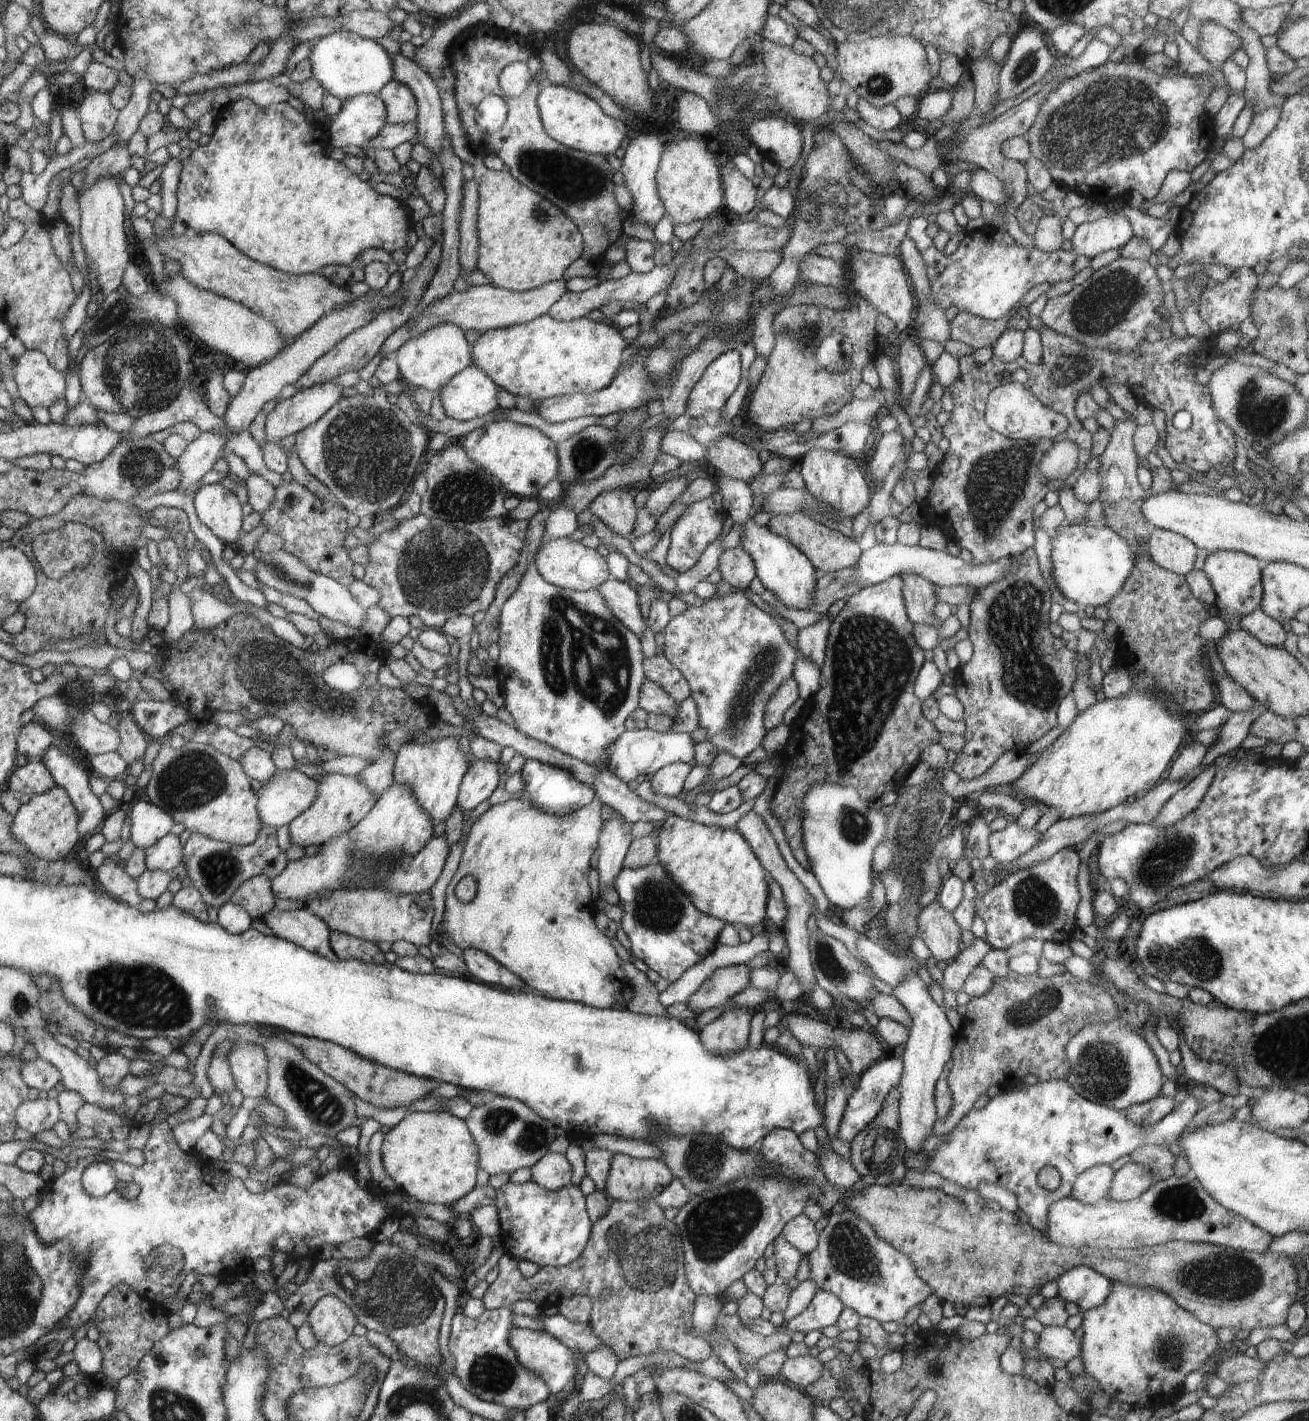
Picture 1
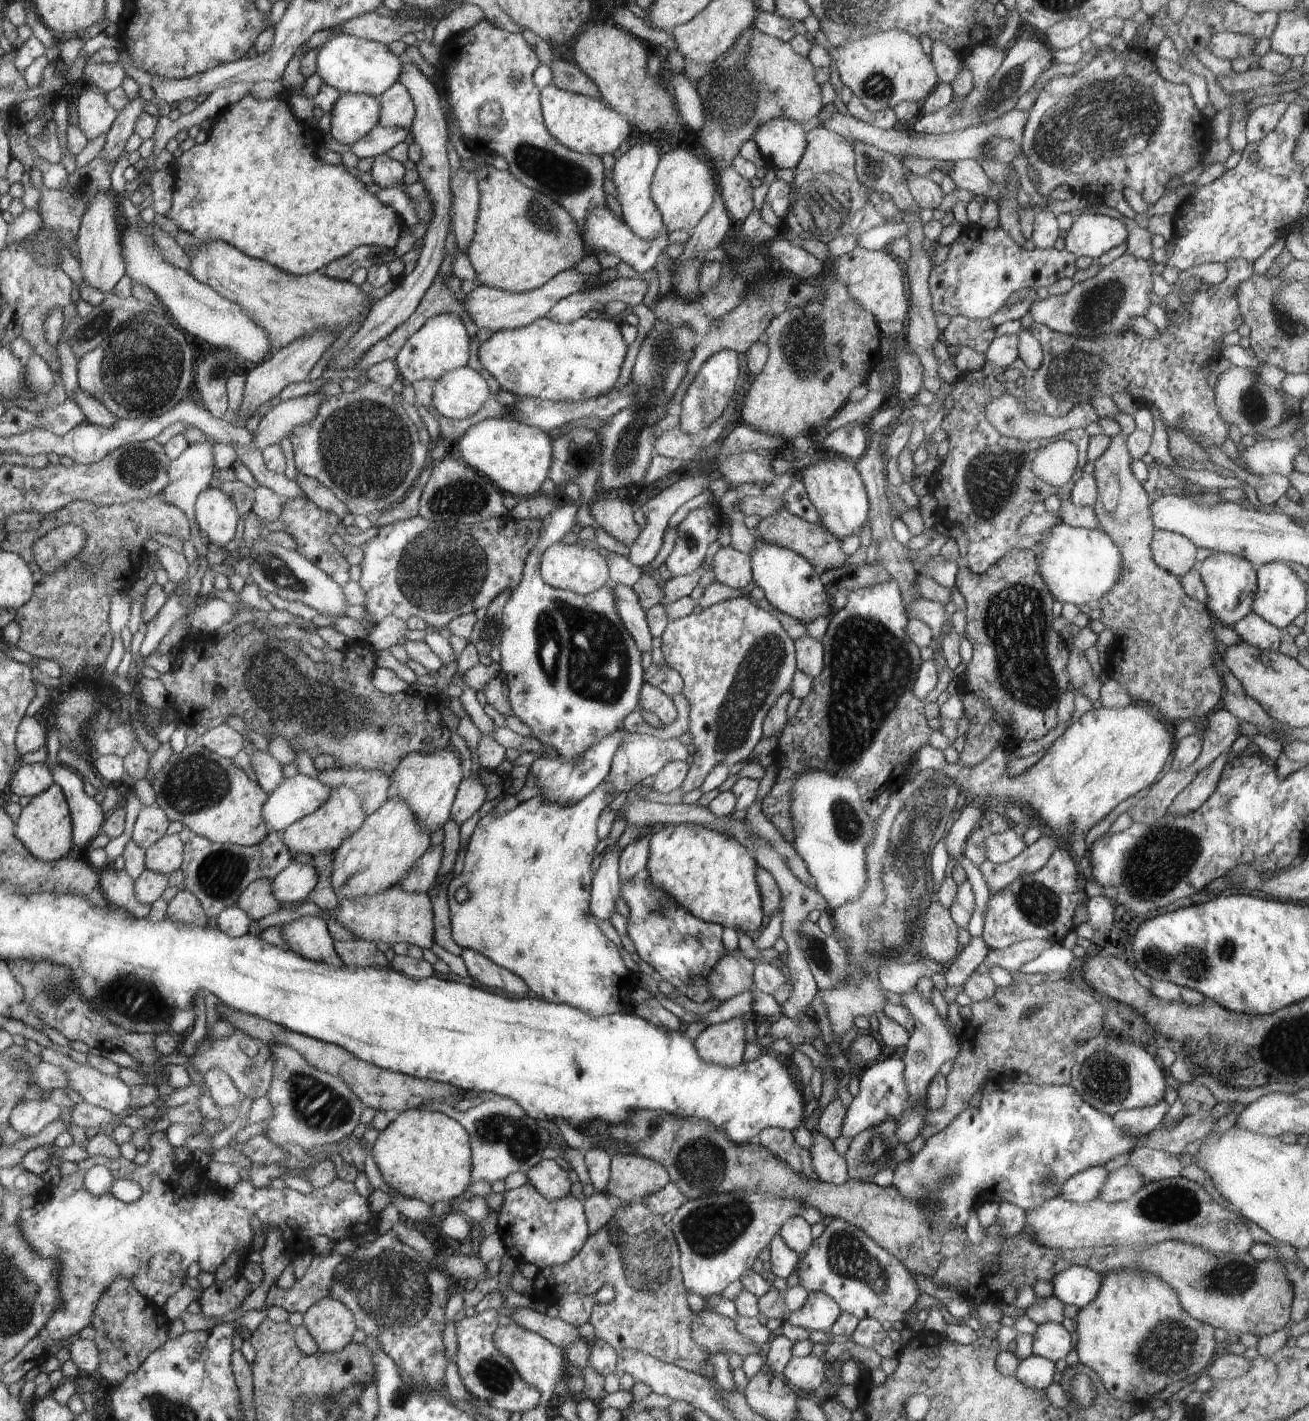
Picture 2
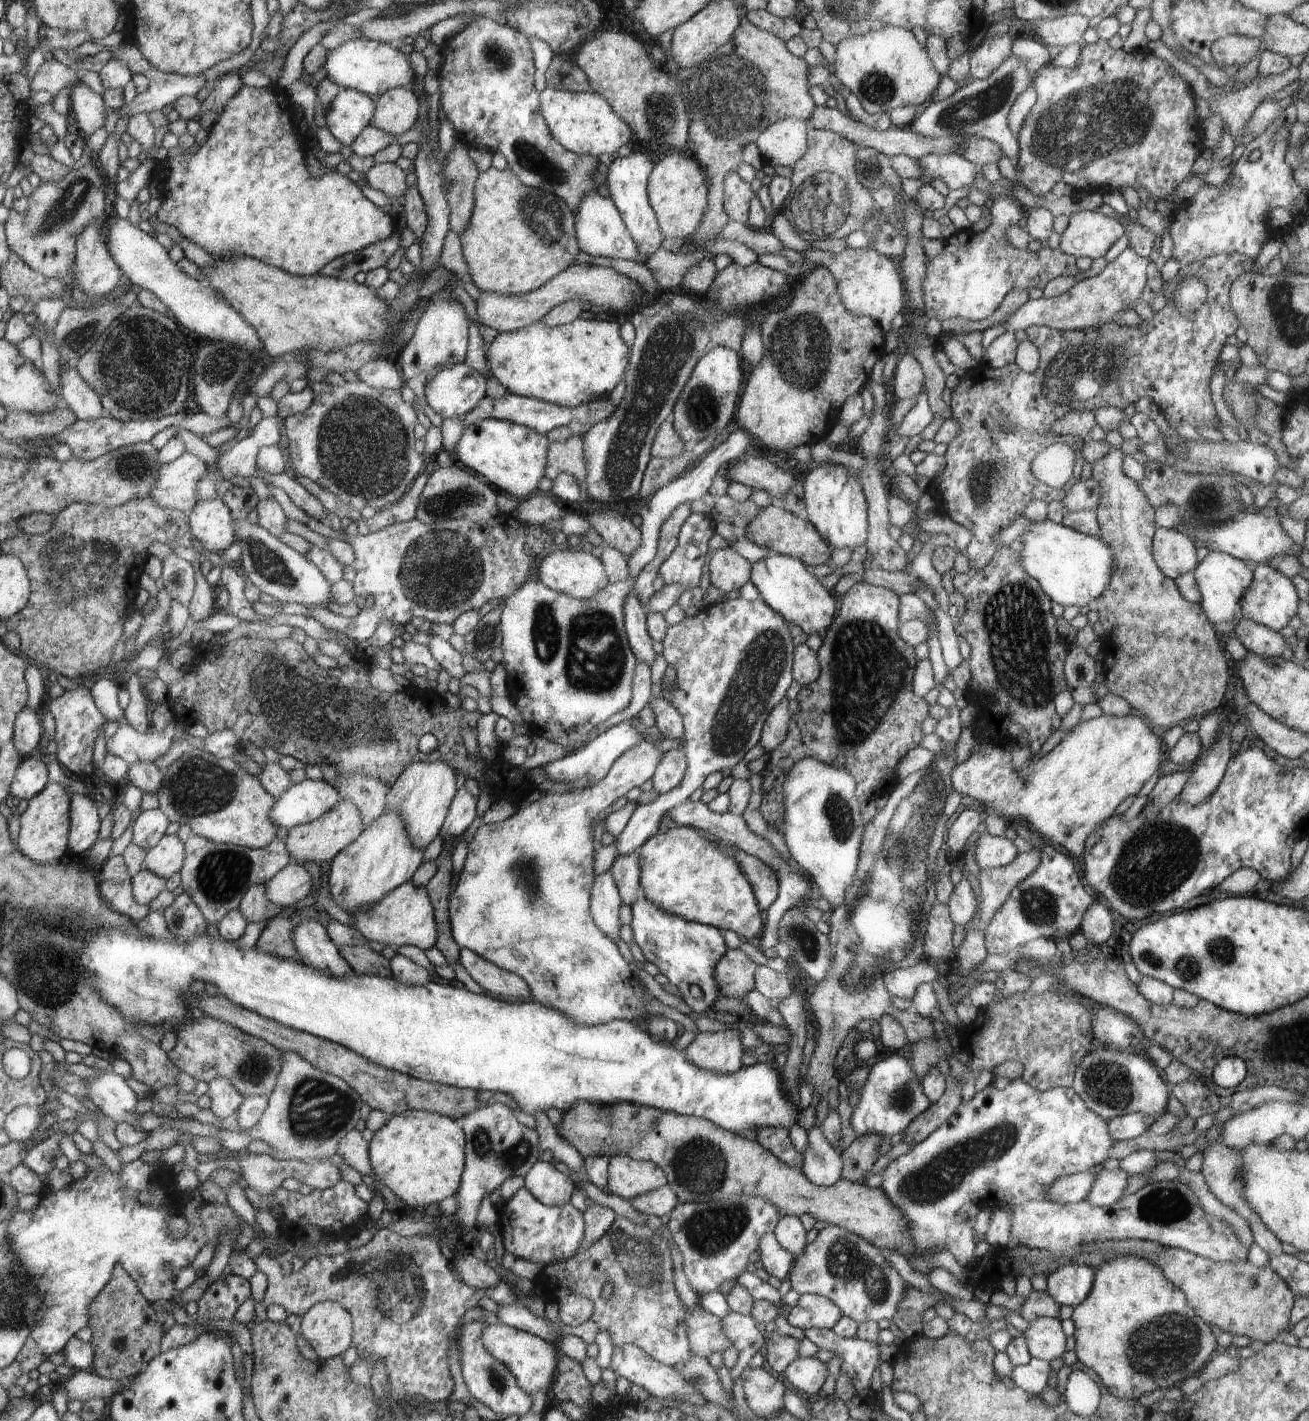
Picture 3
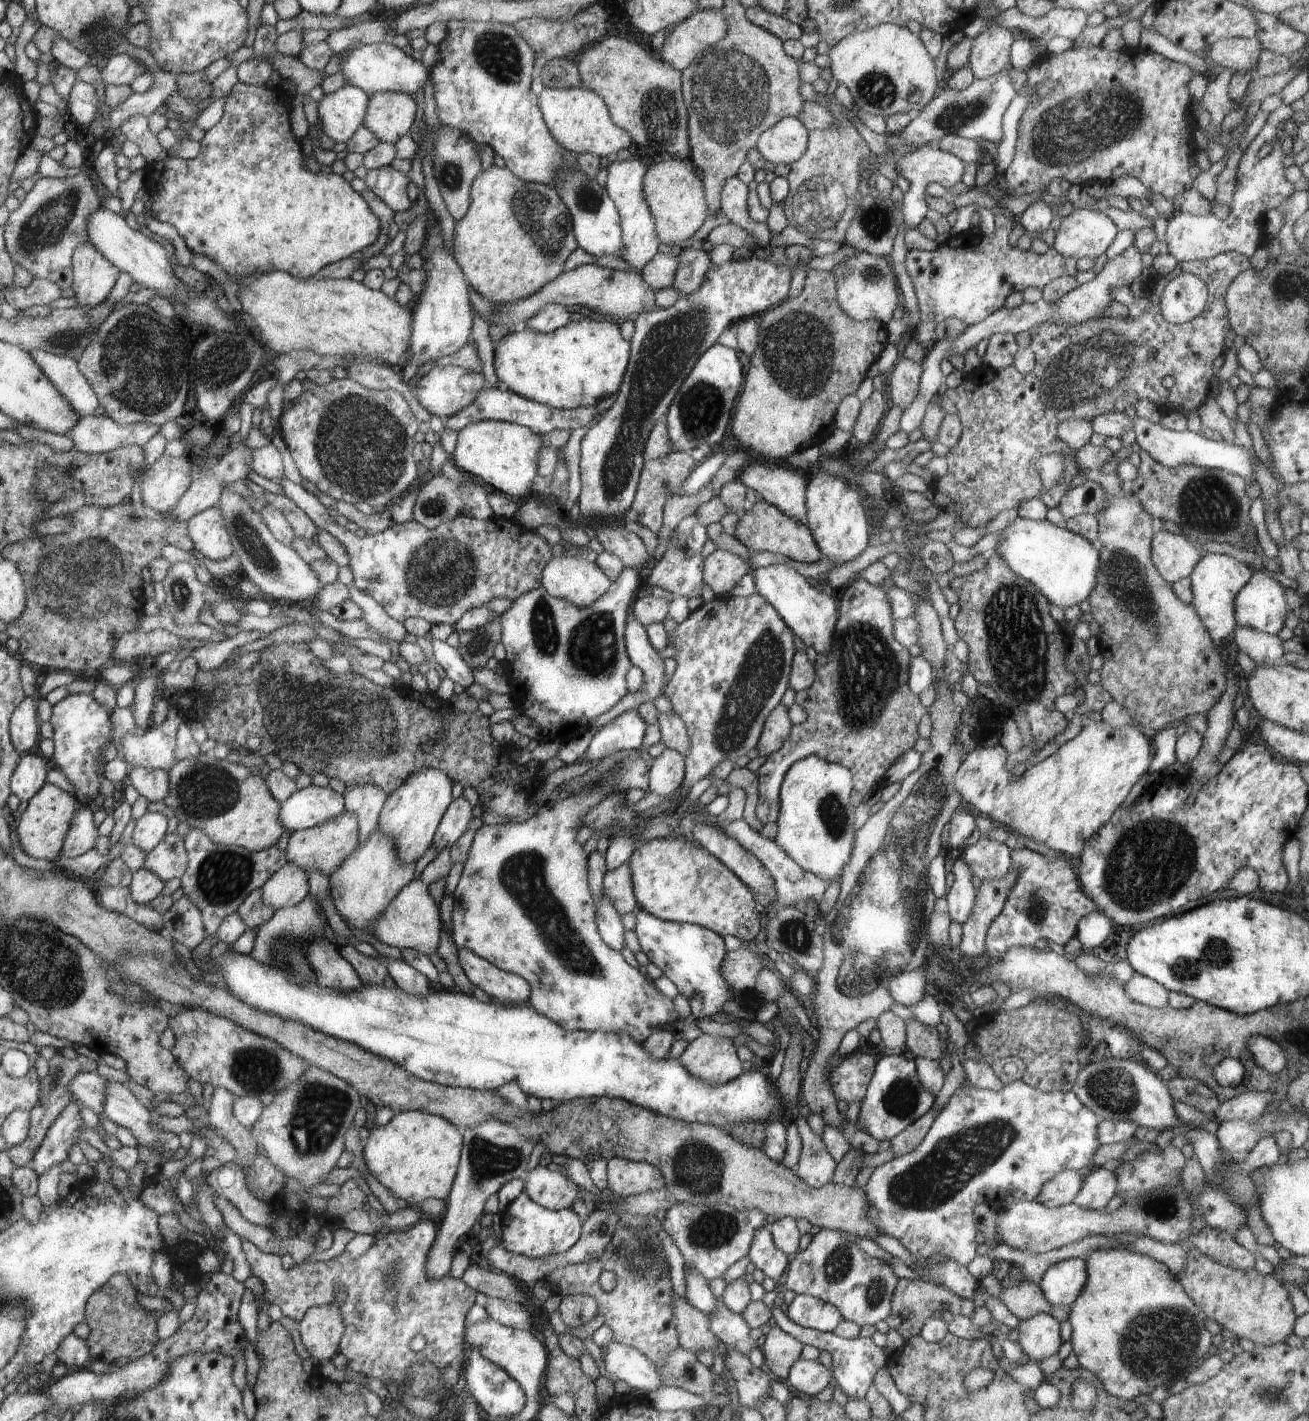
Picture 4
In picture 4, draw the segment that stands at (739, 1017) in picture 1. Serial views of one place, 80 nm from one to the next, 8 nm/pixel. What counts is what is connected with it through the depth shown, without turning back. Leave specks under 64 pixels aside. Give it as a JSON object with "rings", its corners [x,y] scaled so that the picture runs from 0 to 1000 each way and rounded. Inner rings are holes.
{"rings":[[[538,727],[526,733],[518,746],[528,757],[542,763],[558,761],[568,755],[562,738],[555,730]]]}

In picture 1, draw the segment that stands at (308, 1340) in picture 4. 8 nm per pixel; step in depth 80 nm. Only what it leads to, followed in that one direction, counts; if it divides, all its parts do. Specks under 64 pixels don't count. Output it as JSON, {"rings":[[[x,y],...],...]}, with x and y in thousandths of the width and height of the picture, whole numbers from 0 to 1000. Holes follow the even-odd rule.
{"rings":[[[254,911],[247,913],[235,924],[239,941],[249,947],[257,947],[270,939],[272,926],[264,916]]]}

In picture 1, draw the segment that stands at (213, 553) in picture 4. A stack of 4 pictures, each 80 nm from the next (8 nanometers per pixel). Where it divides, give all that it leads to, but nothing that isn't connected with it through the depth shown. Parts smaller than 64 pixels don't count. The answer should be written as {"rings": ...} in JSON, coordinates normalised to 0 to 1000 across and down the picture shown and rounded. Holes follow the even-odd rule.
{"rings":[[[168,340],[156,341],[148,348],[148,359],[153,365],[171,383],[173,380],[180,380],[185,372],[185,356],[182,350],[173,343],[170,343]]]}

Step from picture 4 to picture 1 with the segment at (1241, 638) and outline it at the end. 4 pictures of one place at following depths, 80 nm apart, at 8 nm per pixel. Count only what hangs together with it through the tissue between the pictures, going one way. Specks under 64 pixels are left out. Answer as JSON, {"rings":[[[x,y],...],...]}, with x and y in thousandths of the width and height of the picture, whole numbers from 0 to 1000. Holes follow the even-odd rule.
{"rings":[[[960,429],[958,431],[950,433],[947,436],[947,442],[958,446],[964,453],[979,456],[983,445],[979,438],[975,435],[970,435],[967,431]]]}

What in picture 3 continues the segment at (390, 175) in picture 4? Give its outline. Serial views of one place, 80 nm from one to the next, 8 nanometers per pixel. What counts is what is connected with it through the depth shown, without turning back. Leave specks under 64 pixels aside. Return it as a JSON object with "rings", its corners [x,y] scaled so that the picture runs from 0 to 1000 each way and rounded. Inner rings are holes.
{"rings":[[[295,114],[283,118],[280,122],[279,127],[284,133],[308,142],[311,132],[310,124],[303,115]]]}

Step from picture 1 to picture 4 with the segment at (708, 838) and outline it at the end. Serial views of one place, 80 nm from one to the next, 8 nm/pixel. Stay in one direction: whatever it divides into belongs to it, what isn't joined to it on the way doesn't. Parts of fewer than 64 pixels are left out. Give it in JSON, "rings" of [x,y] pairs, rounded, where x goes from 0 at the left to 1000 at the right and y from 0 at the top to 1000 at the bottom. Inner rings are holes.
{"rings":[[[528,588],[495,591],[484,598],[479,609],[487,639],[501,646],[533,651],[571,663],[582,654],[574,625],[568,624],[561,612],[533,595]]]}

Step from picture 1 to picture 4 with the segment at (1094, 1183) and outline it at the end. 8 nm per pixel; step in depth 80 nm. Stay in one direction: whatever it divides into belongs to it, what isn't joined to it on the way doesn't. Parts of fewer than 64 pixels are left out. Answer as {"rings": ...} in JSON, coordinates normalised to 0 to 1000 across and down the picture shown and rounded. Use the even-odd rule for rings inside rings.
{"rings":[[[811,823],[800,830],[791,844],[801,850],[819,847],[827,836],[828,828],[821,823]]]}

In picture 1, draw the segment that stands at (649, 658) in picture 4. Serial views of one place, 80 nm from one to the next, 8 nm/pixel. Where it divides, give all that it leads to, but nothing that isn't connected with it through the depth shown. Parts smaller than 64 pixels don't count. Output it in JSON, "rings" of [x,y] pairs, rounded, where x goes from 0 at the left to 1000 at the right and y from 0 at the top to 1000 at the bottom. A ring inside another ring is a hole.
{"rings":[[[466,407],[460,410],[455,415],[460,418],[460,421],[463,422],[468,432],[490,450],[494,440],[489,431],[487,418],[484,414],[480,410]]]}

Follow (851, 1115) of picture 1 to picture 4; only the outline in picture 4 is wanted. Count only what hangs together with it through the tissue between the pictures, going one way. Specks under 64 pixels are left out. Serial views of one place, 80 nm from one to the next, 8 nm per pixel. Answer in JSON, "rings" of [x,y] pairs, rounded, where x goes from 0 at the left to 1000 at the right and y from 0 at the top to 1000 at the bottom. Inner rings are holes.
{"rings":[[[682,741],[672,745],[668,751],[666,759],[658,776],[657,787],[653,791],[667,799],[671,804],[682,802],[694,791],[713,780],[714,771],[704,764],[701,757],[699,745]]]}

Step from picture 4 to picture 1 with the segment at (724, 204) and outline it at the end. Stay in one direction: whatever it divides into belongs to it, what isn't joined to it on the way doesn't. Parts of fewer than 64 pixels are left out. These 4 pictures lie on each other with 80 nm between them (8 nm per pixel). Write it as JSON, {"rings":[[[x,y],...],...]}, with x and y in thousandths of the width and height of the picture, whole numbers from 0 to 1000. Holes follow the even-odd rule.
{"rings":[[[560,115],[552,118],[552,130],[554,132],[555,147],[558,153],[568,152],[578,145],[579,132]]]}

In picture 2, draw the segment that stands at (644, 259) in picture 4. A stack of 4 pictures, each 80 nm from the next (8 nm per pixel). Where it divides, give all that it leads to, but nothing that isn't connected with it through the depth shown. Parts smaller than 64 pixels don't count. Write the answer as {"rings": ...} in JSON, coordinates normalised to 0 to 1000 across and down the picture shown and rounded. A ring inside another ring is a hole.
{"rings":[[[482,101],[481,106],[475,108],[469,117],[468,128],[471,131],[471,140],[475,146],[475,153],[486,166],[490,169],[501,169],[503,165],[508,161],[507,155],[505,153],[505,149],[503,148],[502,144],[499,139],[499,126],[501,125],[503,116],[503,107],[498,101]]]}

